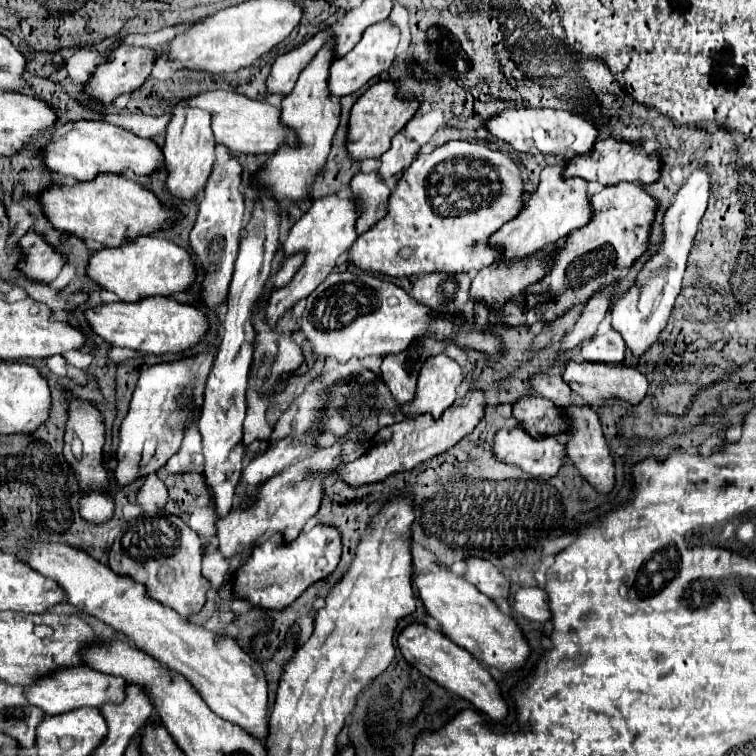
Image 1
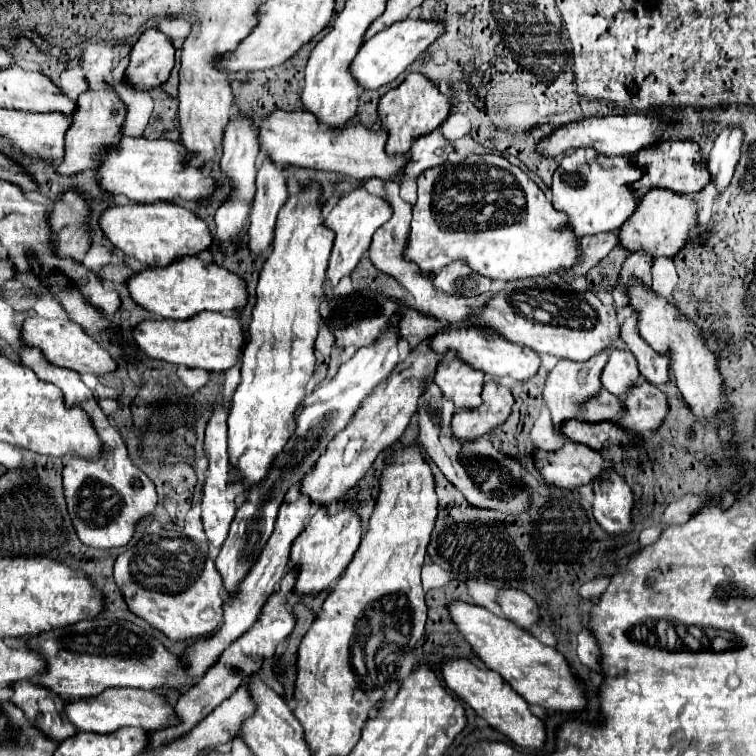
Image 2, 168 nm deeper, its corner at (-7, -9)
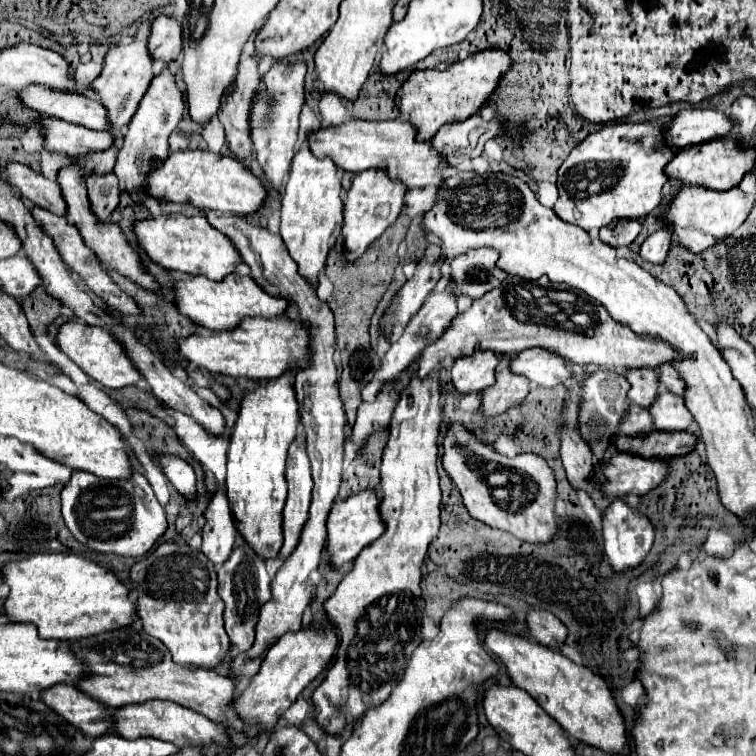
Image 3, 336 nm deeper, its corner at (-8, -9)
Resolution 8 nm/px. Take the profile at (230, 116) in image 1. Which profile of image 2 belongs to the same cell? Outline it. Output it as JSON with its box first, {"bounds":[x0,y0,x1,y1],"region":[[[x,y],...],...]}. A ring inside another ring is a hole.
{"bounds":[259,111,407,181],"region":[[[271,111],[263,121],[259,121],[259,147],[275,165],[293,165],[293,167],[309,167],[335,171],[341,175],[349,175],[353,179],[371,179],[381,177],[389,181],[395,173],[403,171],[407,163],[407,155],[395,157],[385,155],[385,131],[371,131],[361,125],[343,127],[343,129],[323,129],[311,113],[305,111]]]}

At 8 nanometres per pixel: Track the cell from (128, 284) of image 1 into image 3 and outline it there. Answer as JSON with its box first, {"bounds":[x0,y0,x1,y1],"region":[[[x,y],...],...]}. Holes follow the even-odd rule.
{"bounds":[176,273,288,331],"region":[[[236,273],[228,275],[224,281],[212,281],[208,277],[190,277],[186,281],[178,281],[176,303],[180,313],[210,331],[236,329],[246,317],[274,319],[284,315],[288,307],[288,301],[284,301],[284,297],[272,297],[252,277],[238,277]]]}

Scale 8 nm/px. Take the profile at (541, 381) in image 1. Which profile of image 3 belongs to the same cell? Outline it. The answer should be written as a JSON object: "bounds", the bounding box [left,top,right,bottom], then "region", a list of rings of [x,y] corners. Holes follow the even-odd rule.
{"bounds":[622,405,654,437],"region":[[[632,405],[632,409],[628,409],[628,421],[624,421],[622,433],[636,437],[636,435],[652,433],[652,429],[654,429],[654,421],[652,421],[650,411],[644,407]]]}

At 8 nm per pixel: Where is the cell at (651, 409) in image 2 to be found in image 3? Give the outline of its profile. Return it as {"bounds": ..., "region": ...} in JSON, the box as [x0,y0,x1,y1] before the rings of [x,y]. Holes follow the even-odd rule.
{"bounds":[650,391,692,431],"region":[[[660,391],[660,401],[650,409],[654,417],[654,425],[660,431],[686,431],[692,423],[692,415],[684,405],[684,397]]]}

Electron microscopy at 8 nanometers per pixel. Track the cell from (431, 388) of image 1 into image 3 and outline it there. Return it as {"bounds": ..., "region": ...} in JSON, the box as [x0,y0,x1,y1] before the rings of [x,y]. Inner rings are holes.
{"bounds":[452,349,498,393],"region":[[[476,349],[472,355],[462,355],[452,367],[452,381],[460,393],[478,393],[496,381],[494,369],[498,355],[494,351]]]}

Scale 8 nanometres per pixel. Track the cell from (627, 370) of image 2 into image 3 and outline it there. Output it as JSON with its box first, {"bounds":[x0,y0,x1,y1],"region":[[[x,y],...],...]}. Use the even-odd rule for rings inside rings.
{"bounds":[624,369,660,407],"region":[[[632,369],[632,373],[624,373],[628,377],[628,383],[632,385],[628,399],[634,405],[640,407],[650,407],[656,397],[658,397],[658,387],[660,387],[660,379],[658,373],[652,369]]]}

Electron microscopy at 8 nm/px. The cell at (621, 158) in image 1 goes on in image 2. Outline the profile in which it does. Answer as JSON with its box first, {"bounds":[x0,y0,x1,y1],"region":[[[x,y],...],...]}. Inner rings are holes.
{"bounds":[629,141,709,195],"region":[[[661,141],[649,145],[647,149],[639,149],[635,155],[629,157],[631,165],[637,165],[643,171],[643,177],[631,185],[635,191],[649,191],[649,189],[671,189],[679,195],[701,191],[709,183],[709,173],[701,165],[699,147],[693,141]]]}

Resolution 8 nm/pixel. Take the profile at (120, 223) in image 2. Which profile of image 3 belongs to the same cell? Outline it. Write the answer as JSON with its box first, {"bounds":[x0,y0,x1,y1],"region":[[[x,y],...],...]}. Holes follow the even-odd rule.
{"bounds":[134,213,242,281],"region":[[[198,213],[196,217],[160,215],[156,219],[136,223],[134,231],[140,247],[148,253],[148,257],[170,271],[204,275],[212,281],[222,281],[226,275],[234,273],[238,263],[242,263],[242,257],[234,243],[224,233],[214,229],[202,213]]]}

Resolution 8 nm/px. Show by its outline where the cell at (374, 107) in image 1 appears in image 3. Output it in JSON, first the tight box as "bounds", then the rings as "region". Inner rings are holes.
{"bounds":[396,47,512,141],"region":[[[490,47],[466,57],[464,61],[452,63],[446,69],[434,67],[424,71],[412,71],[396,95],[396,105],[400,113],[408,117],[412,125],[416,125],[416,139],[426,141],[436,135],[440,125],[446,125],[448,121],[462,121],[464,117],[472,117],[474,113],[478,113],[488,103],[490,95],[510,67],[512,57],[500,47]]]}

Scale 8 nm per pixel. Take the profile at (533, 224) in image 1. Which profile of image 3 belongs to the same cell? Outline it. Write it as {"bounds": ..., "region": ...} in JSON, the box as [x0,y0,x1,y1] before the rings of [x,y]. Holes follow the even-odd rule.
{"bounds":[553,123,678,233],"region":[[[612,123],[612,125],[604,127],[604,129],[600,129],[600,131],[592,133],[592,135],[588,135],[588,137],[570,153],[570,157],[564,161],[564,165],[562,165],[560,171],[558,171],[558,191],[560,191],[560,195],[558,195],[558,201],[556,201],[556,205],[554,205],[553,209],[562,217],[562,221],[574,223],[574,225],[582,227],[582,229],[588,231],[588,233],[594,233],[594,231],[598,231],[600,227],[610,225],[612,221],[616,221],[616,217],[620,217],[620,219],[646,217],[646,215],[650,215],[650,213],[660,205],[660,201],[662,201],[662,187],[670,181],[664,169],[666,169],[668,161],[672,161],[672,157],[674,157],[676,153],[678,153],[678,149],[674,149],[674,147],[670,147],[670,145],[666,143],[666,127],[660,125],[660,123],[656,123],[656,125],[652,125],[652,123]]]}

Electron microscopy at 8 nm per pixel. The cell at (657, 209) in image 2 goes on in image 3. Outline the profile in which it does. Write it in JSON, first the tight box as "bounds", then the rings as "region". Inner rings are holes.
{"bounds":[666,185,754,253],"region":[[[686,185],[666,209],[666,219],[674,227],[680,245],[692,249],[694,253],[702,253],[704,249],[732,235],[746,221],[752,207],[754,207],[754,195],[748,195],[738,187],[730,191],[714,191],[700,185]]]}

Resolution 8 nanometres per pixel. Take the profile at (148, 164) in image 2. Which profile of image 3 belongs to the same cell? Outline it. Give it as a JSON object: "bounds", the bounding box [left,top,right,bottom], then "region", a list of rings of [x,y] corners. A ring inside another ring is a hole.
{"bounds":[146,151,268,215],"region":[[[180,151],[172,153],[166,161],[160,163],[158,169],[152,169],[146,181],[148,193],[172,201],[172,203],[190,203],[198,209],[214,209],[222,213],[234,215],[252,215],[268,197],[268,189],[264,183],[242,163],[234,157],[216,155],[210,151]]]}

